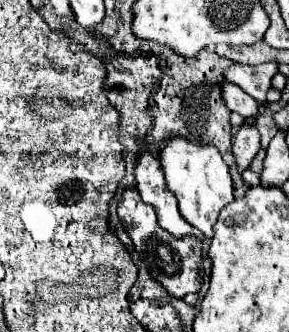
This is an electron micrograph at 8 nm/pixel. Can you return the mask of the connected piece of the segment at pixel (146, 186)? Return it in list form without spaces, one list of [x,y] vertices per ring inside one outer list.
[[[142,152],[138,156],[138,162],[136,162],[136,188],[138,188],[140,196],[142,196],[142,200],[156,208],[158,224],[164,230],[168,230],[174,238],[196,236],[196,238],[204,240],[204,234],[200,230],[192,228],[180,216],[178,200],[166,186],[160,162],[158,162],[158,158],[154,158],[148,152]]]

